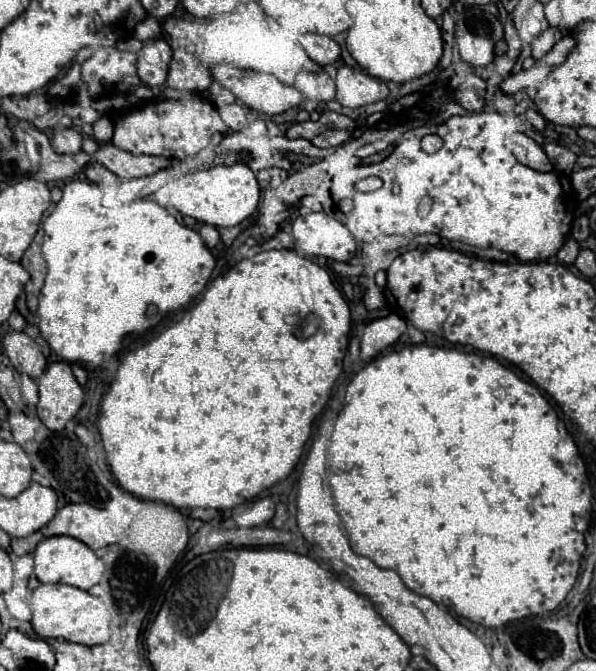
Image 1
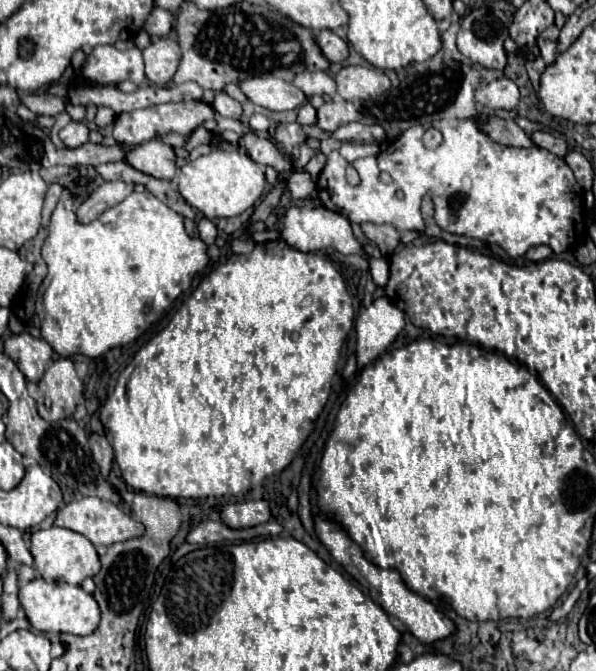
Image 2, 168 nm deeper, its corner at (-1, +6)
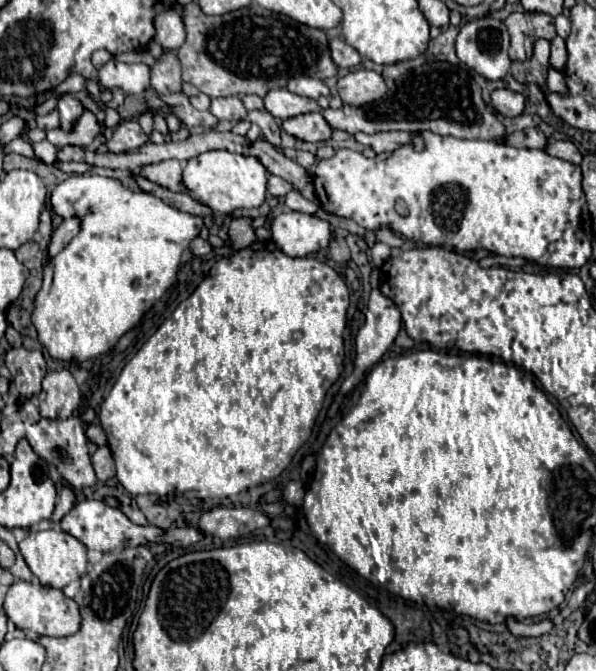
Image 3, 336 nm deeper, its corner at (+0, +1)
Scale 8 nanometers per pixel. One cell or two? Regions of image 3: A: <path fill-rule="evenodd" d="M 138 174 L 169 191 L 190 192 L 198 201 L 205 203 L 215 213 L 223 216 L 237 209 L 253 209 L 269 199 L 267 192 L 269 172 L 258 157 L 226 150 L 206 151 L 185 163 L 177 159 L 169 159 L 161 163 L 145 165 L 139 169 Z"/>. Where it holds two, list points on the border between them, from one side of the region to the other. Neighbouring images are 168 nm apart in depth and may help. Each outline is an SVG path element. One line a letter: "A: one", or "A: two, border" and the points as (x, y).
A: two, border (184, 163), (182, 166), (182, 183), (187, 191)

